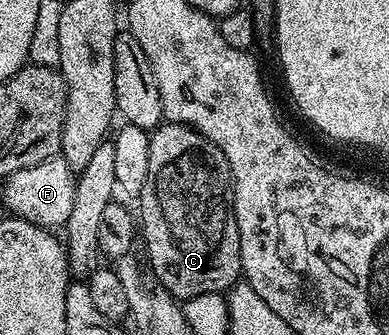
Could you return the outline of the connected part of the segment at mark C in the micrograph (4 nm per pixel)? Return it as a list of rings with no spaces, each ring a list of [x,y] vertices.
[[[158,124],[149,138],[149,169],[139,203],[139,236],[145,239],[145,252],[160,287],[184,302],[199,294],[224,293],[238,283],[242,271],[239,230],[233,209],[233,176],[223,150],[215,142],[188,124]]]

